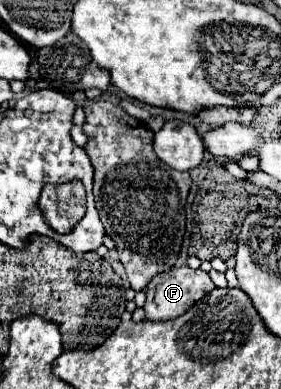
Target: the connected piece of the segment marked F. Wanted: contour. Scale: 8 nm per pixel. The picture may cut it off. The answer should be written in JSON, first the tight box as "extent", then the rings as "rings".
{"extent":[146,267,216,321],"rings":[[[172,267],[170,271],[156,275],[150,281],[150,287],[146,287],[146,319],[148,321],[170,321],[176,319],[180,315],[184,315],[196,301],[200,301],[202,297],[206,297],[210,291],[214,291],[216,285],[212,283],[210,275],[204,273],[202,269],[192,271],[190,267]]]}

